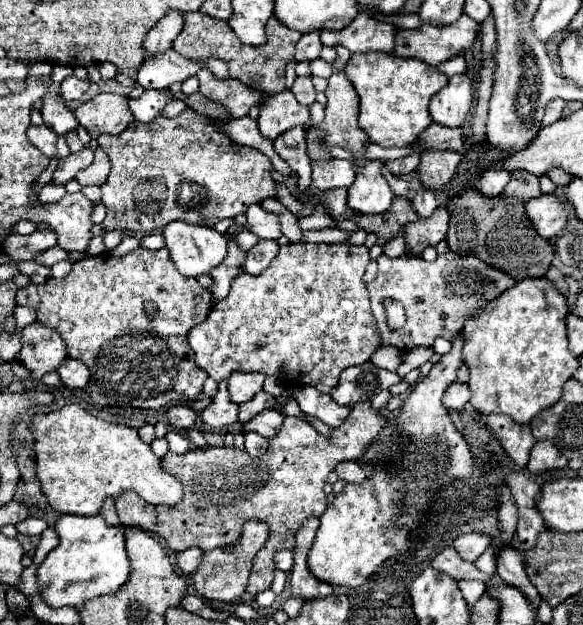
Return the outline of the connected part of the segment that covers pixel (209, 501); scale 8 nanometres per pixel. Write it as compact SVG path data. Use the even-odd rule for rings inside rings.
M356 403L348 419L332 431L332 437L322 437L316 429L306 429L306 421L286 417L280 433L270 439L270 447L262 457L250 457L244 449L236 447L206 447L190 449L182 455L166 453L162 469L174 475L182 487L184 497L178 505L150 505L130 491L118 495L116 509L122 525L144 529L164 539L172 551L200 547L202 551L216 545L234 543L246 519L258 517L272 527L268 543L254 559L246 591L258 595L270 589L274 579L274 553L294 547L294 535L302 521L310 515L322 515L327 508L324 486L328 473L340 461L356 461L362 457L370 441L374 441L386 427L386 417L374 411L368 403Z

